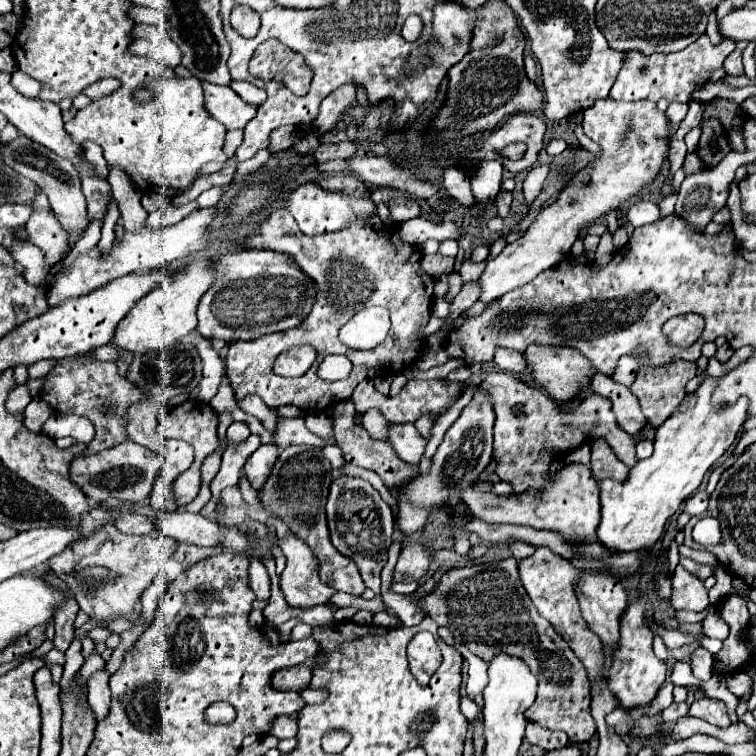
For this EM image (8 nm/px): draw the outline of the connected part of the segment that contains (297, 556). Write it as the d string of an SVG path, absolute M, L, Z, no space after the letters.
M297 536L281 540L279 548L287 558L287 566L281 574L281 590L291 608L313 608L331 602L335 590L319 580L317 560L309 546Z

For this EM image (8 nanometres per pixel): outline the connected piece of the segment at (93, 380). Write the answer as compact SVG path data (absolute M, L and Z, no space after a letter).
M73 356L73 358L65 358L57 362L57 366L49 372L49 380L41 392L41 398L47 400L47 404L55 412L85 416L93 422L95 438L89 442L83 454L95 454L127 440L123 414L127 406L141 400L143 394L117 374L117 366L113 362L97 362L97 360L83 362L79 360L79 356Z

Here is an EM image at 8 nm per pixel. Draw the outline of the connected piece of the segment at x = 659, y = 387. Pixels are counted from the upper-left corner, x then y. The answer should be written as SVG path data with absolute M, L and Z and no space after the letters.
M635 350L635 354L631 354L631 356L639 362L639 372L635 376L635 382L631 384L631 392L637 396L637 400L641 404L641 412L645 414L647 422L651 426L661 426L677 410L677 406L683 402L683 398L687 396L685 386L691 378L697 376L697 364L695 362L687 362L687 364L671 362L667 366L651 366L649 362L647 364L641 362L645 358L645 352Z

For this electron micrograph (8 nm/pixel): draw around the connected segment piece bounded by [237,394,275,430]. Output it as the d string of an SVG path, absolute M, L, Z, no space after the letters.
M255 394L245 396L245 398L237 400L237 406L239 406L243 412L247 412L247 414L259 418L267 430L273 430L273 428L275 428L275 414L263 404L263 400L261 400L259 396L255 396Z

